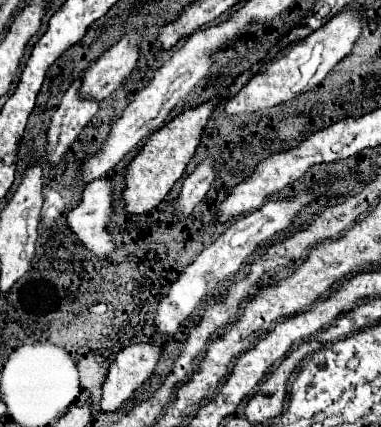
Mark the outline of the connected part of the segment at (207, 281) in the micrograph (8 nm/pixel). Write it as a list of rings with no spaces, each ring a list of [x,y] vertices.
[[[299,194],[295,196],[293,200],[281,200],[281,202],[267,202],[263,208],[259,208],[257,212],[251,212],[243,218],[239,218],[233,226],[229,226],[221,236],[219,240],[215,240],[211,246],[207,246],[193,264],[189,264],[181,274],[179,278],[173,282],[169,294],[159,302],[159,308],[157,308],[157,314],[155,314],[155,328],[161,336],[173,336],[181,322],[189,318],[189,314],[199,306],[201,298],[205,296],[205,292],[209,290],[209,286],[225,280],[227,276],[235,274],[239,270],[239,266],[245,262],[245,258],[249,254],[253,254],[253,250],[259,246],[259,242],[271,238],[273,234],[285,230],[291,220],[295,218],[295,214],[299,212],[301,206],[309,204],[311,200],[315,198],[315,194]]]

